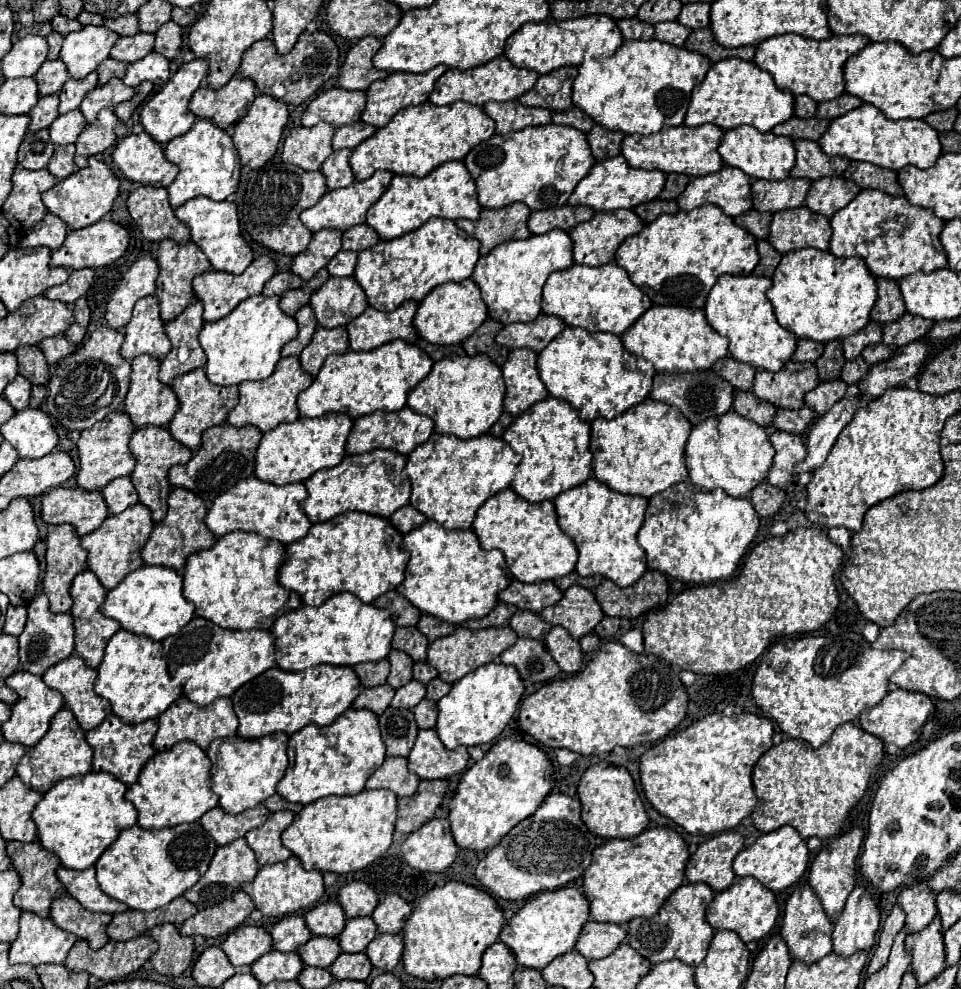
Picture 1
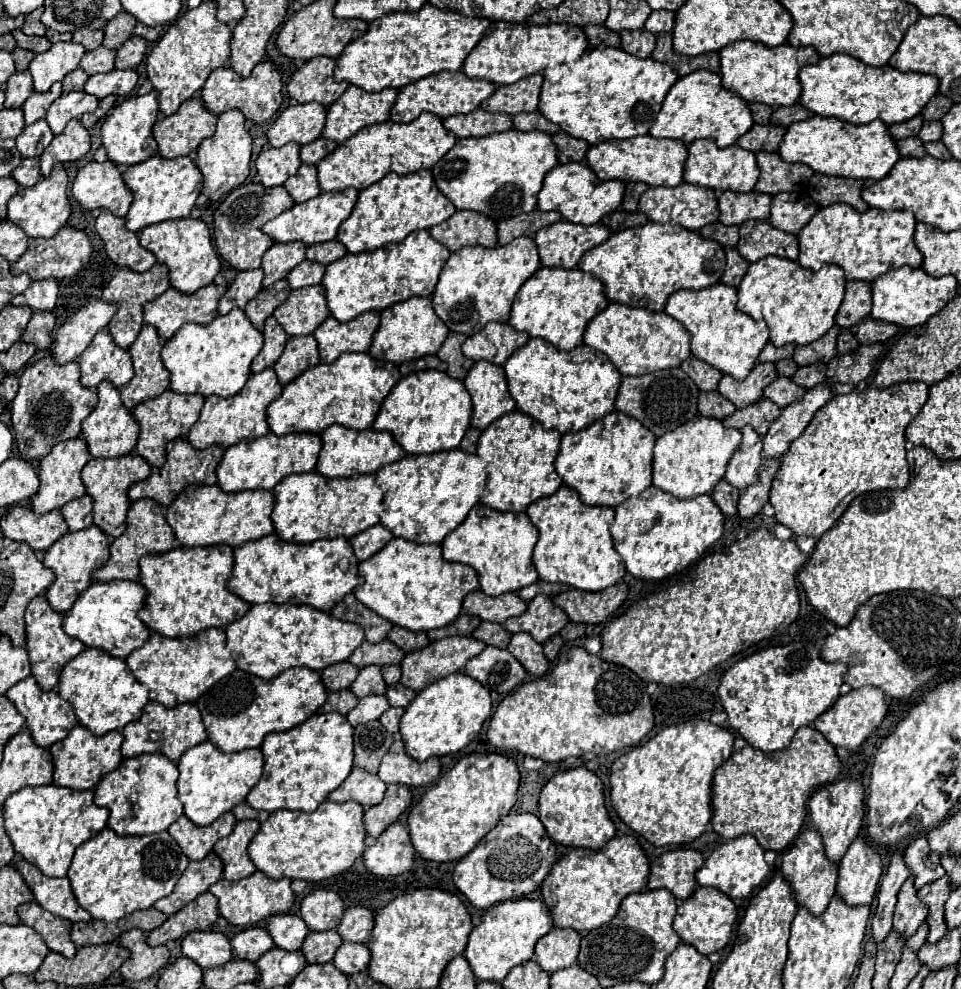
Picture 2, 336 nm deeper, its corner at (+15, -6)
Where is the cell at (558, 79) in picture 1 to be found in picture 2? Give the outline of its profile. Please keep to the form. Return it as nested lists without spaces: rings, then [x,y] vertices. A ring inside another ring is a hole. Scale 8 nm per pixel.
[[[533,74],[527,78],[521,78],[515,84],[497,86],[493,96],[481,104],[487,112],[505,112],[509,116],[515,116],[519,112],[535,112],[539,104],[539,90],[541,90],[543,76]]]

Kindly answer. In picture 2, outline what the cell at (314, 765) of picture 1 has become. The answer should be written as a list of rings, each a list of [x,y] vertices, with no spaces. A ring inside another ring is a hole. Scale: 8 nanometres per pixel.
[[[329,712],[329,714],[313,714],[299,726],[285,730],[285,732],[271,732],[265,736],[261,744],[261,752],[265,758],[263,776],[251,788],[245,802],[255,810],[275,812],[275,810],[301,810],[313,812],[351,772],[353,768],[353,728],[343,714]]]

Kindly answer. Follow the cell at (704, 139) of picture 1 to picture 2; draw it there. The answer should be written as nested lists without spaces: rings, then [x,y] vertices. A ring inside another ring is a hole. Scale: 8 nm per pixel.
[[[635,136],[627,140],[607,140],[587,150],[587,166],[595,176],[603,180],[621,180],[621,182],[645,182],[649,186],[677,186],[683,182],[687,146],[677,140],[655,140],[651,136]]]

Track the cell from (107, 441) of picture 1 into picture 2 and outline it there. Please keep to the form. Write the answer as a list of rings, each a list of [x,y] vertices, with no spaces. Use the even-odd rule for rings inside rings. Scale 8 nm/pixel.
[[[81,438],[69,440],[69,442],[59,442],[57,446],[53,446],[53,450],[41,458],[39,462],[39,490],[37,494],[31,498],[31,508],[33,512],[41,514],[41,512],[51,512],[55,508],[65,506],[67,502],[85,496],[85,486],[81,482],[81,470],[83,466],[91,460],[89,450],[85,450],[85,442],[81,442]]]

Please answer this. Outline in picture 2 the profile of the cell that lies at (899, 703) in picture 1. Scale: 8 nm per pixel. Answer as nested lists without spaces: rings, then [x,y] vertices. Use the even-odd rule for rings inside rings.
[[[867,686],[867,688],[851,690],[849,694],[839,696],[837,702],[815,720],[815,728],[835,748],[841,746],[841,748],[847,748],[847,750],[857,750],[873,734],[873,730],[881,724],[885,714],[887,714],[887,704],[883,700],[883,692],[873,688],[873,686]]]

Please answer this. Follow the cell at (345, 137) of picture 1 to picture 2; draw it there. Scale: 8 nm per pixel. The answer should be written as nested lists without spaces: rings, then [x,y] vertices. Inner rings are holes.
[[[317,138],[305,146],[301,146],[301,162],[305,164],[317,164],[327,154],[331,154],[337,148],[335,142],[329,142],[327,138]]]

